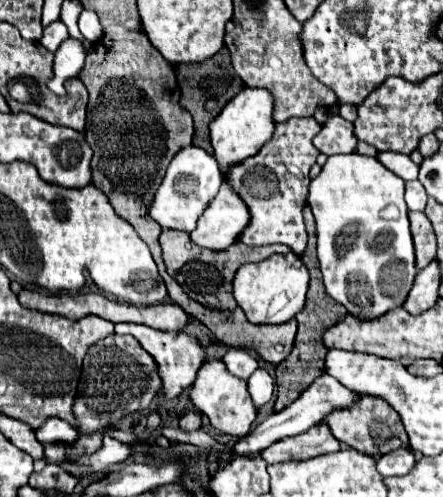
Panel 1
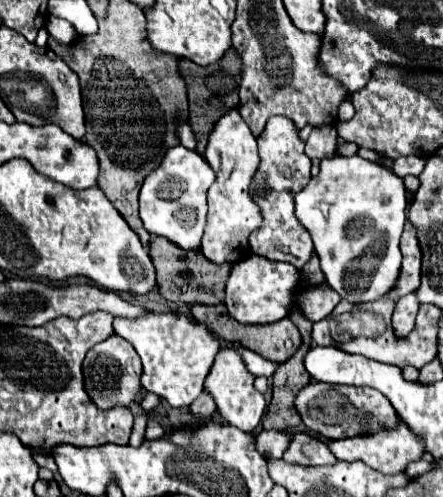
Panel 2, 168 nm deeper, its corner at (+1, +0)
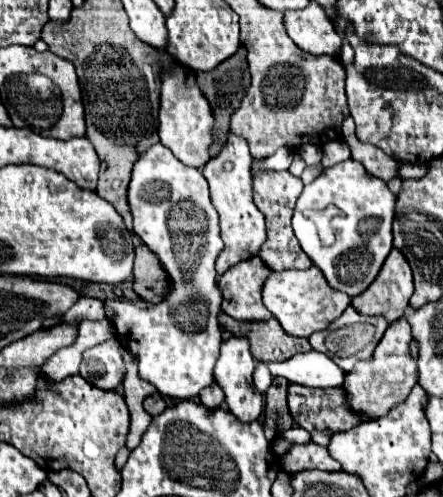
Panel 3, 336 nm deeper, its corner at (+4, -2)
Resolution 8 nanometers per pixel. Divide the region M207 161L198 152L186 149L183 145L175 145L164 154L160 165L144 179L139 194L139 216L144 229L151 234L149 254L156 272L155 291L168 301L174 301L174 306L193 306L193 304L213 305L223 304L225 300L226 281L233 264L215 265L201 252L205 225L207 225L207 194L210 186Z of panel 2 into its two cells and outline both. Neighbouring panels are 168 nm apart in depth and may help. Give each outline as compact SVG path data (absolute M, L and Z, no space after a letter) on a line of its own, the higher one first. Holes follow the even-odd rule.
M175 145L164 154L160 165L144 179L139 194L139 216L151 236L165 237L186 252L201 250L207 225L207 194L210 186L207 161L198 152Z
M151 236L149 254L156 272L155 291L168 301L174 301L174 306L193 306L193 304L213 305L223 304L225 300L226 281L233 264L215 265L204 257L201 250L186 252L165 237Z

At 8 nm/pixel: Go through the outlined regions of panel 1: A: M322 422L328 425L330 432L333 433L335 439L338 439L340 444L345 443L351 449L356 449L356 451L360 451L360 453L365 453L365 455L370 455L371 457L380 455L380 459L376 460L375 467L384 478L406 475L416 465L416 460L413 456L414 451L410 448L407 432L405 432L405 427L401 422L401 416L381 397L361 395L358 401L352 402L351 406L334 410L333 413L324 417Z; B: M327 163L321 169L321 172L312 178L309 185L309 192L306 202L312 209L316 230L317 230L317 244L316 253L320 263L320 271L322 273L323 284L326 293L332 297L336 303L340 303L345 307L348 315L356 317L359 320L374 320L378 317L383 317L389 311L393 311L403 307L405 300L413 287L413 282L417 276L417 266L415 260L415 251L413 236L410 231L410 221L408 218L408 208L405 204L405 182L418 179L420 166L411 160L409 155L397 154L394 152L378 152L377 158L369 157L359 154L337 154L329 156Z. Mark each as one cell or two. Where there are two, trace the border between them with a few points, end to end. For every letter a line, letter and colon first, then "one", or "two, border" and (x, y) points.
A: two, border (409, 448), (402, 447), (380, 456)
B: two, border (376, 158), (391, 170), (405, 181)

